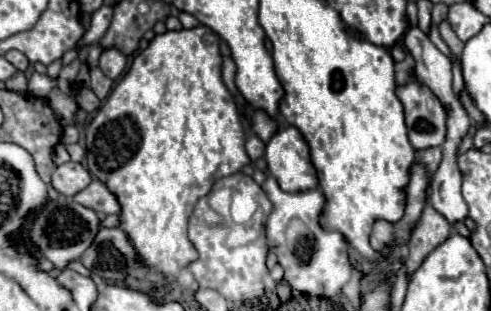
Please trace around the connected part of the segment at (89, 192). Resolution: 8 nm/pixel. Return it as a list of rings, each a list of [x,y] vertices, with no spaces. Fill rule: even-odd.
[[[93,179],[87,189],[77,193],[75,201],[85,205],[85,207],[91,207],[91,209],[95,209],[97,213],[103,213],[103,215],[119,215],[121,213],[119,201],[115,199],[115,193],[111,193],[107,189],[107,185],[99,179]]]

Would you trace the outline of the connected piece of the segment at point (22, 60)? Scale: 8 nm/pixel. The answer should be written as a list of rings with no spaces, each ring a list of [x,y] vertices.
[[[7,51],[7,53],[5,53],[5,59],[7,59],[9,63],[13,63],[19,71],[25,71],[25,69],[29,67],[29,61],[27,61],[27,57],[25,57],[21,51]]]

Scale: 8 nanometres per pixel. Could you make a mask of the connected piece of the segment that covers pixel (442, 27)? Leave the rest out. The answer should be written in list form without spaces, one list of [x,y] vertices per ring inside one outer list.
[[[444,20],[438,26],[440,35],[450,48],[453,56],[460,59],[464,43],[459,40],[449,23]]]

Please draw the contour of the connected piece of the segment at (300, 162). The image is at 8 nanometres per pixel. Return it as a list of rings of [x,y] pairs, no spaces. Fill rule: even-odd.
[[[295,127],[279,129],[265,147],[269,173],[277,179],[283,191],[307,191],[317,187],[309,147]]]

